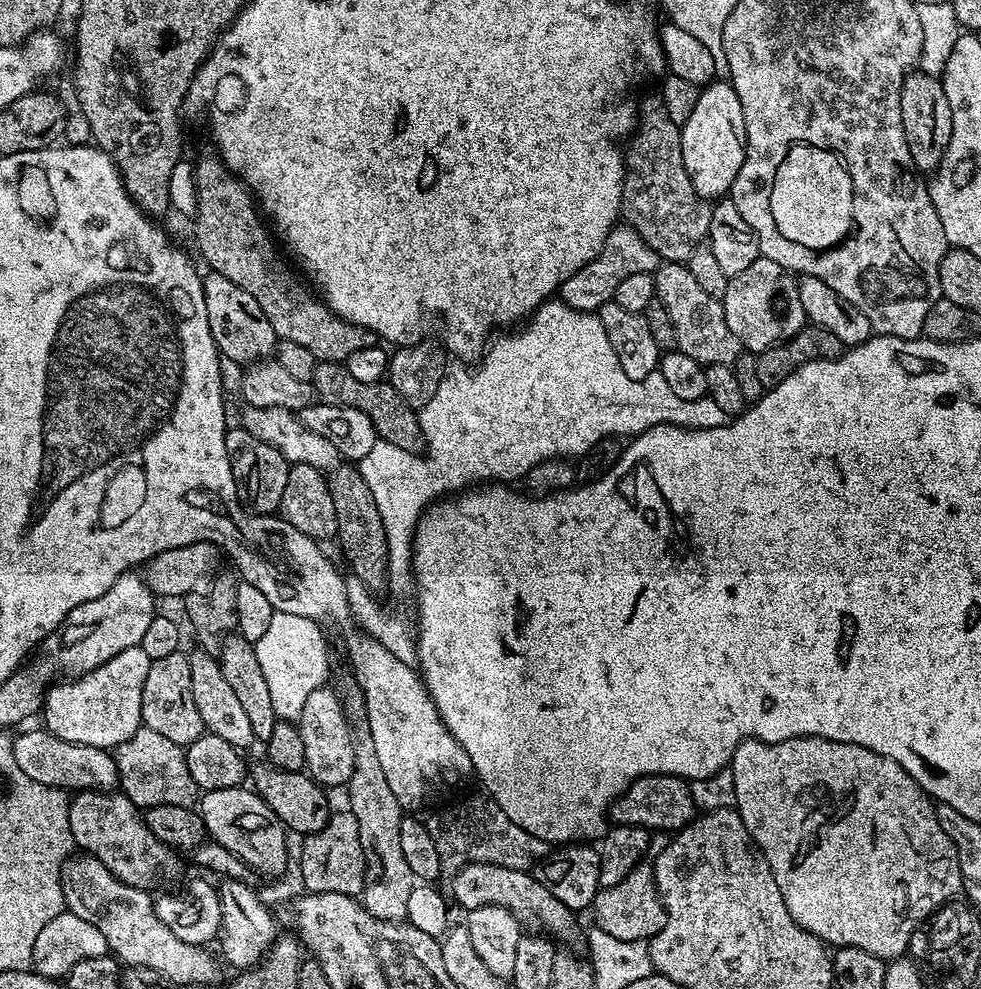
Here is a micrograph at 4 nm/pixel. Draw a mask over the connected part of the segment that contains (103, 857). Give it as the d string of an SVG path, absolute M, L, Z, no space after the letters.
M113 790L111 792L85 792L77 791L68 801L70 810L70 834L72 843L81 853L93 856L114 878L126 882L135 888L147 889L148 884L155 880L176 880L180 876L180 860L175 851L163 844L146 826L141 809L137 808L130 798L126 798L123 792Z

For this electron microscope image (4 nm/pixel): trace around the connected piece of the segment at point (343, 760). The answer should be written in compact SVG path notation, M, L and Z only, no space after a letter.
M331 686L314 690L302 705L298 721L302 734L302 747L306 749L304 767L309 776L325 789L333 790L347 785L350 774L354 774L354 742L348 715L344 712L344 702L339 691Z

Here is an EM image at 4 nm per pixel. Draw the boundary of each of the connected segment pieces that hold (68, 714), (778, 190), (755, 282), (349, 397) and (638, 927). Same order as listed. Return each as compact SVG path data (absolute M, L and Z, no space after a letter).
M131 648L92 672L53 683L43 701L43 727L66 742L115 750L142 727L142 686L152 662L146 650Z
M796 148L778 172L772 196L774 216L780 228L794 240L824 246L840 238L850 214L850 184L840 164L826 152Z
M761 256L759 260L750 262L742 274L731 277L722 297L724 313L726 314L726 326L730 326L733 336L740 339L741 345L753 354L759 354L780 343L788 340L794 334L798 334L806 326L806 317L802 310L802 302L798 299L798 280L788 269L778 266L770 258Z
M340 362L317 363L310 381L315 395L321 401L342 406L354 406L362 410L374 422L376 435L381 440L388 440L391 444L402 446L406 450L416 452L421 447L420 417L417 409L409 401L394 390L394 386L387 382L362 382L350 374L350 370Z
M641 862L634 866L634 870L630 870L630 874L626 874L626 878L622 878L622 882L618 882L618 886L601 888L596 893L590 915L593 916L596 926L606 930L611 937L625 939L626 942L649 941L658 935L662 926L666 926L668 915L656 889L652 864Z

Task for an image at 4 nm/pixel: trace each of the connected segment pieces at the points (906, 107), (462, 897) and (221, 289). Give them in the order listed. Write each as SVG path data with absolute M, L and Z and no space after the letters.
M921 70L909 71L900 91L900 109L902 110L902 130L906 130L906 146L910 146L910 158L917 172L935 173L936 167L940 165L946 154L946 146L950 146L952 133L952 111L950 102L946 102L943 83L937 77Z
M465 864L459 872L451 877L451 880L452 896L464 907L464 910L481 908L486 904L497 904L510 910L510 914L514 914L514 918L520 921L521 925L528 927L529 924L532 927L529 929L539 930L552 938L568 936L576 928L577 913L573 909L562 906L562 902L558 902L558 898L554 898L554 894L550 894L550 890L546 890L546 886L542 886L542 882L533 878L531 871L510 870L506 866L497 864Z
M213 271L207 275L203 277L206 314L210 318L210 334L221 357L225 361L233 360L239 366L255 364L257 360L271 357L277 351L278 338L274 334L274 326L270 326L270 318L262 314L262 306L258 306L258 301L246 294L242 286L234 286L230 278Z

